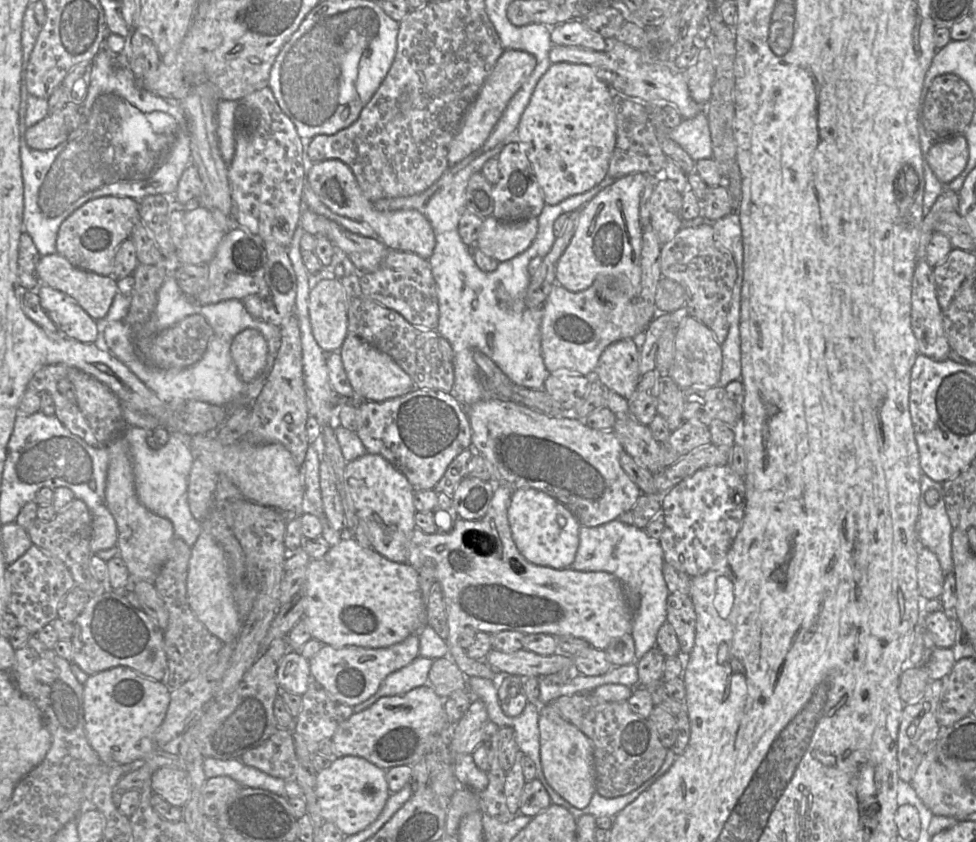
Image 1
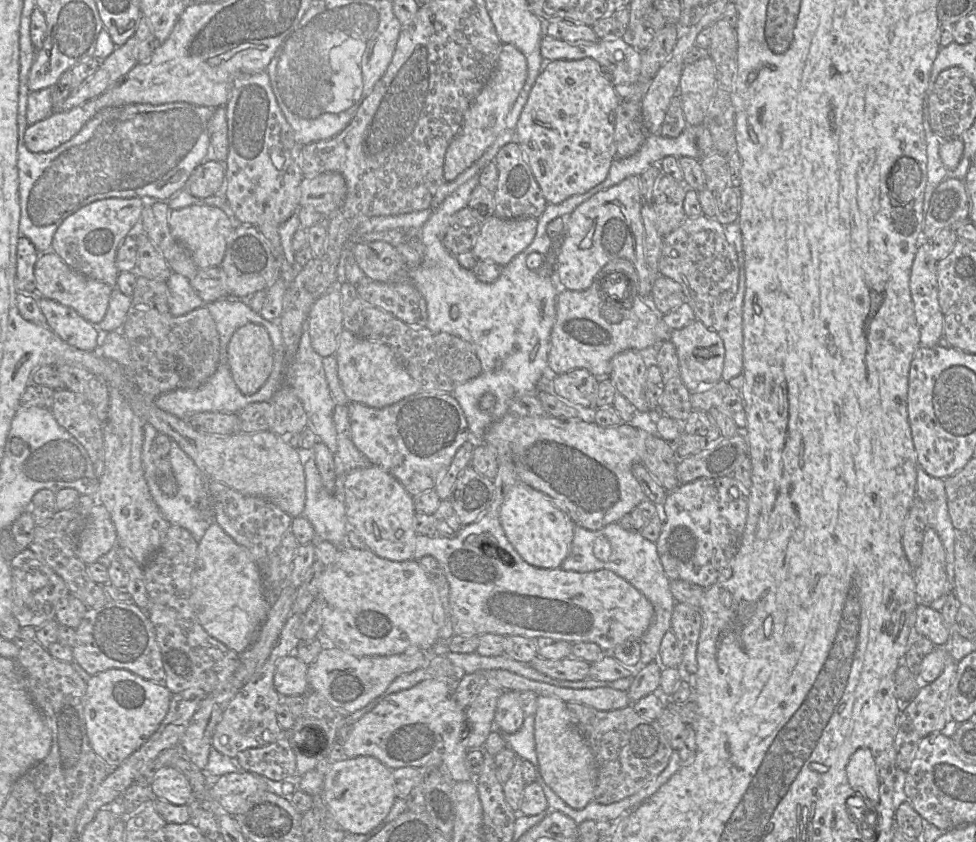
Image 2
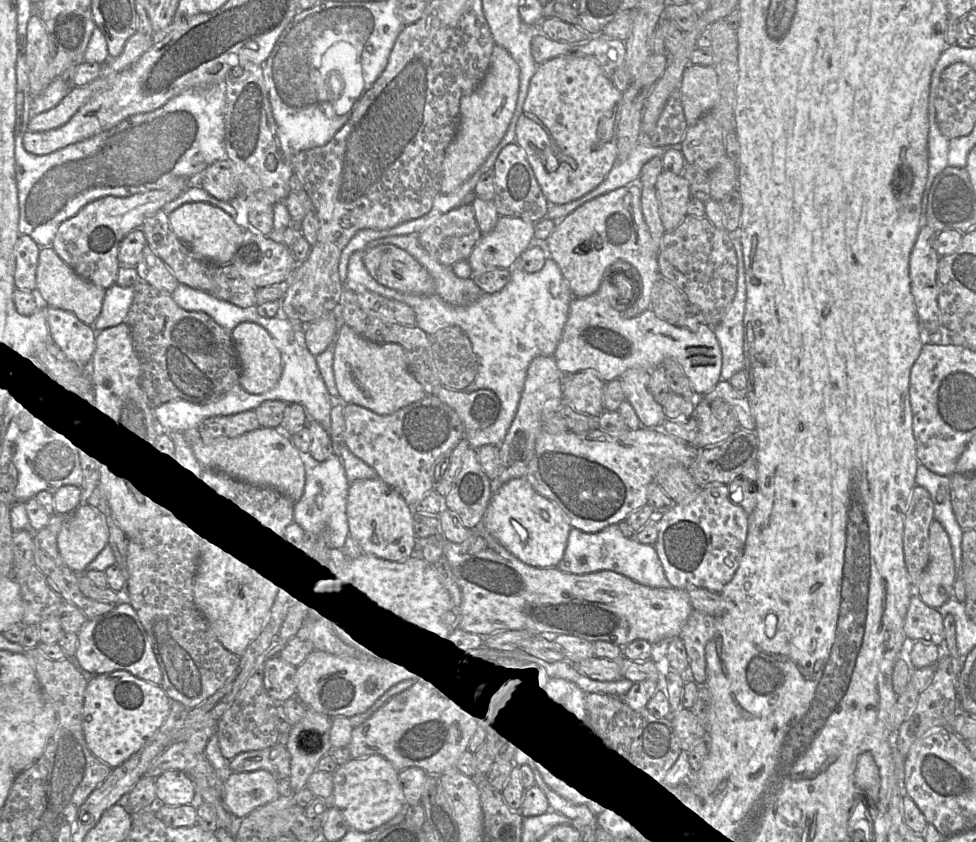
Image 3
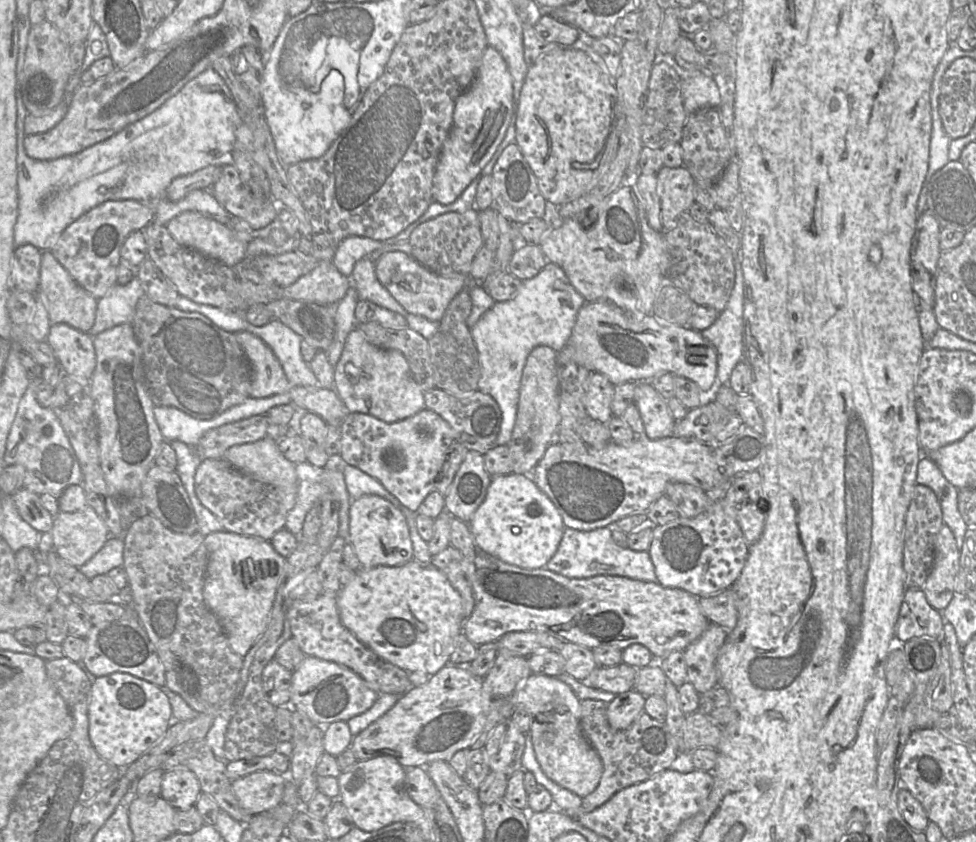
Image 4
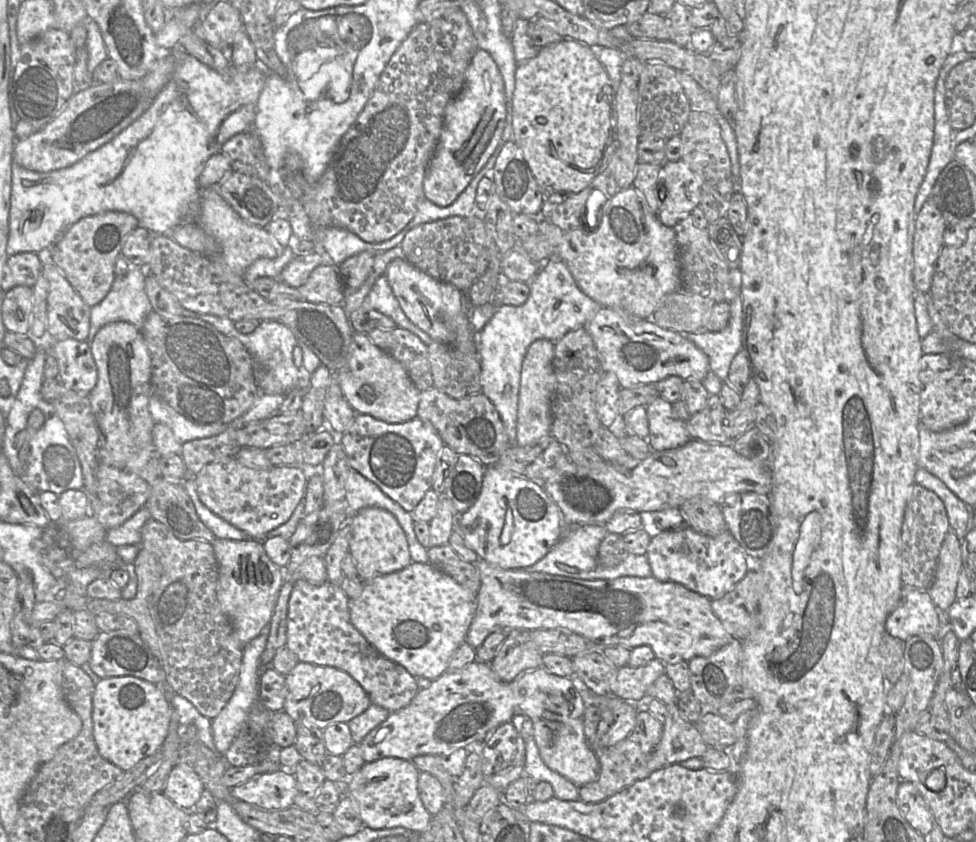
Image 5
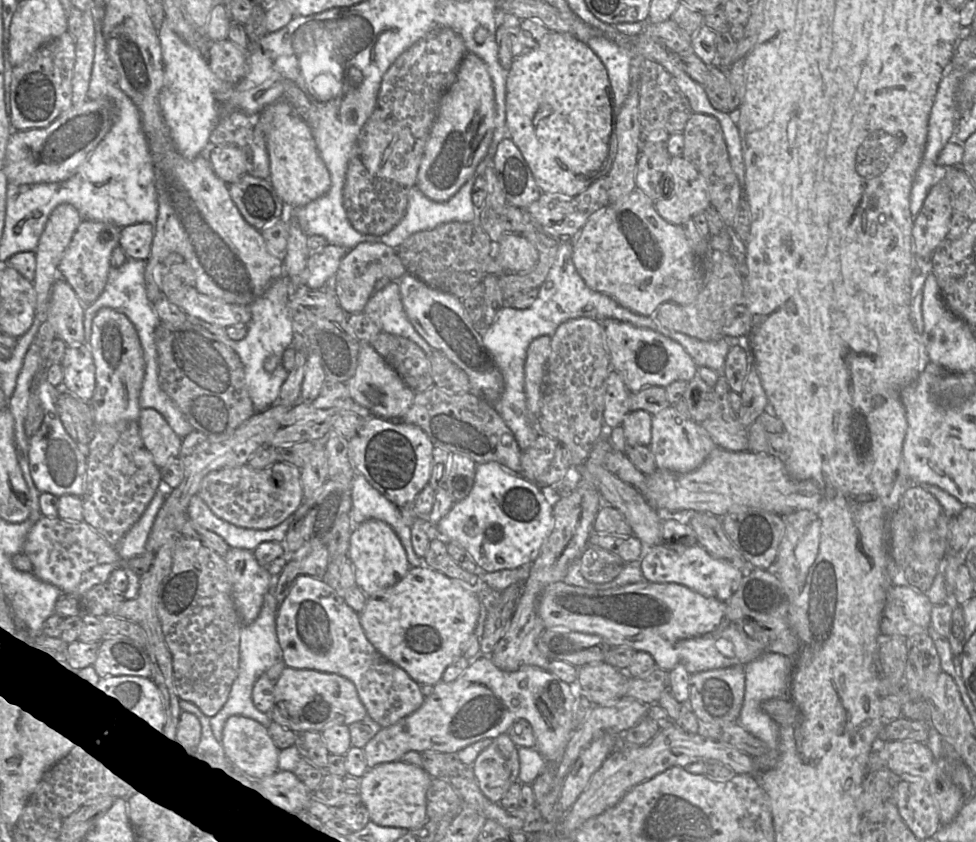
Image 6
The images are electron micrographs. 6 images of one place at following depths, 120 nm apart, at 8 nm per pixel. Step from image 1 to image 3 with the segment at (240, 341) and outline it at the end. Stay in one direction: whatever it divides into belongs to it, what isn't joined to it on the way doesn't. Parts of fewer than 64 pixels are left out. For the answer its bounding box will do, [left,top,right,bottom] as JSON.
[231,322,282,395]

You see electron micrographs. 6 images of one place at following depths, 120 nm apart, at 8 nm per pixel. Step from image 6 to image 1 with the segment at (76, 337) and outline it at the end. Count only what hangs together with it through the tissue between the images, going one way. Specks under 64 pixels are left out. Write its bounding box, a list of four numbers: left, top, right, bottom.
[37,253,118,320]

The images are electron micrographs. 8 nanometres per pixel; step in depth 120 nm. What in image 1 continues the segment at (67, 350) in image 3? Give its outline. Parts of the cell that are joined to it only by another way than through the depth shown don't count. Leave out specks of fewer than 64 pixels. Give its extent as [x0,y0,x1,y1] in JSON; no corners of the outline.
[39,284,98,343]

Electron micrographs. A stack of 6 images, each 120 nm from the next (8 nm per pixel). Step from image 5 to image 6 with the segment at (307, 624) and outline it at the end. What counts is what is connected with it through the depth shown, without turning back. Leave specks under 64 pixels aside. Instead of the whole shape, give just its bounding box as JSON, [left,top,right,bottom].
[276,575,424,728]

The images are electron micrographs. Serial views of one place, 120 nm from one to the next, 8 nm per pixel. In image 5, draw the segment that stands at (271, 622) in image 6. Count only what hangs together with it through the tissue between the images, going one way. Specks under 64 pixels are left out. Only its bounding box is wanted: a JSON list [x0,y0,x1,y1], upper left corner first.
[212,626,270,754]

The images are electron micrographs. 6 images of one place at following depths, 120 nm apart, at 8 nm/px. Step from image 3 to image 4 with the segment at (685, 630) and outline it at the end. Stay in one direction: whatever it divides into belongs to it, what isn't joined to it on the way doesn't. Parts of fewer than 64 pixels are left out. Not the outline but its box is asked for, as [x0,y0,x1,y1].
[684,623,727,694]

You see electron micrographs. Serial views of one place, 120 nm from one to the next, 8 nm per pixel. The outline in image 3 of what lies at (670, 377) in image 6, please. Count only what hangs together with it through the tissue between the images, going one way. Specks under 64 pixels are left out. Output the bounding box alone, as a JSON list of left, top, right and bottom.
[554,276,722,396]

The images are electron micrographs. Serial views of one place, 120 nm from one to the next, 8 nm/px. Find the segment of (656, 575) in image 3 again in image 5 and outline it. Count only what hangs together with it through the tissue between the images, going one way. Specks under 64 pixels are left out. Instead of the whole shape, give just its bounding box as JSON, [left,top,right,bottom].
[524,525,652,580]

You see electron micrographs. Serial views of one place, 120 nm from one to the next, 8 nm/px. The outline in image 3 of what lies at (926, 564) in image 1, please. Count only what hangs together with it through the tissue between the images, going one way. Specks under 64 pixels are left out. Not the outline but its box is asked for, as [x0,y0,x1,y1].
[915,520,956,609]

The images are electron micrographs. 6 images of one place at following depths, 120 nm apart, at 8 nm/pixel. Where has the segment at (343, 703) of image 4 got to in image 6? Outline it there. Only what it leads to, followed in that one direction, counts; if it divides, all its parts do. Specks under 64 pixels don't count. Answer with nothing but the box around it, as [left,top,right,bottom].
[270,667,366,734]

